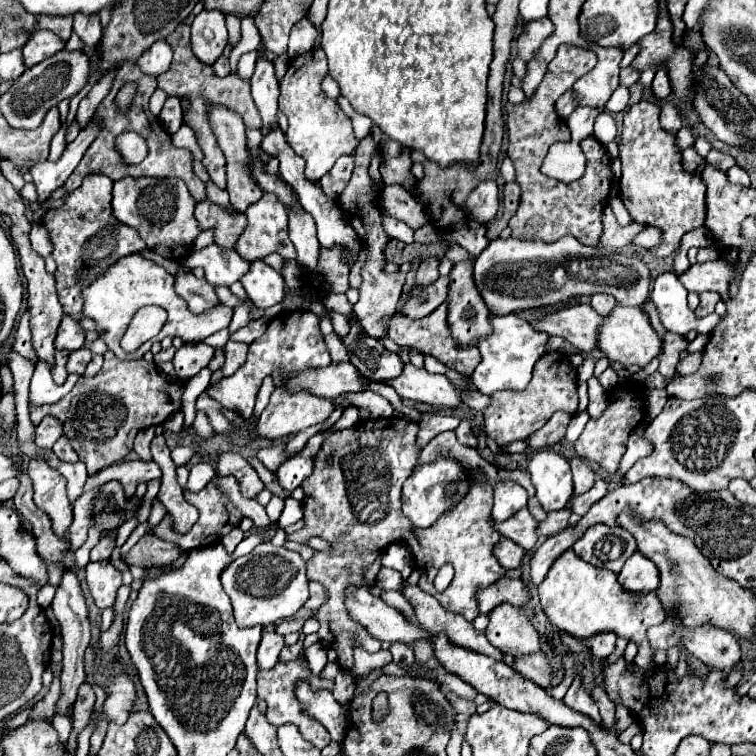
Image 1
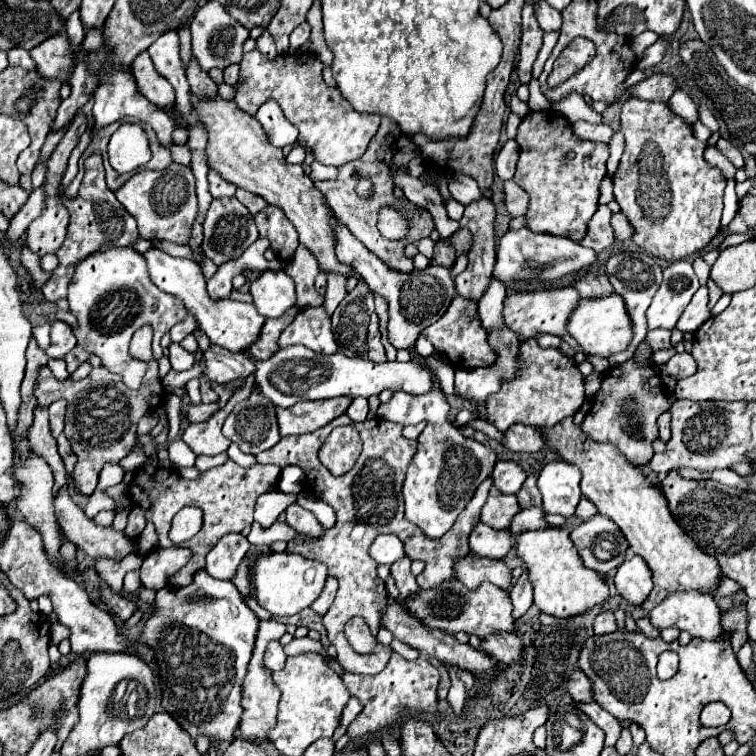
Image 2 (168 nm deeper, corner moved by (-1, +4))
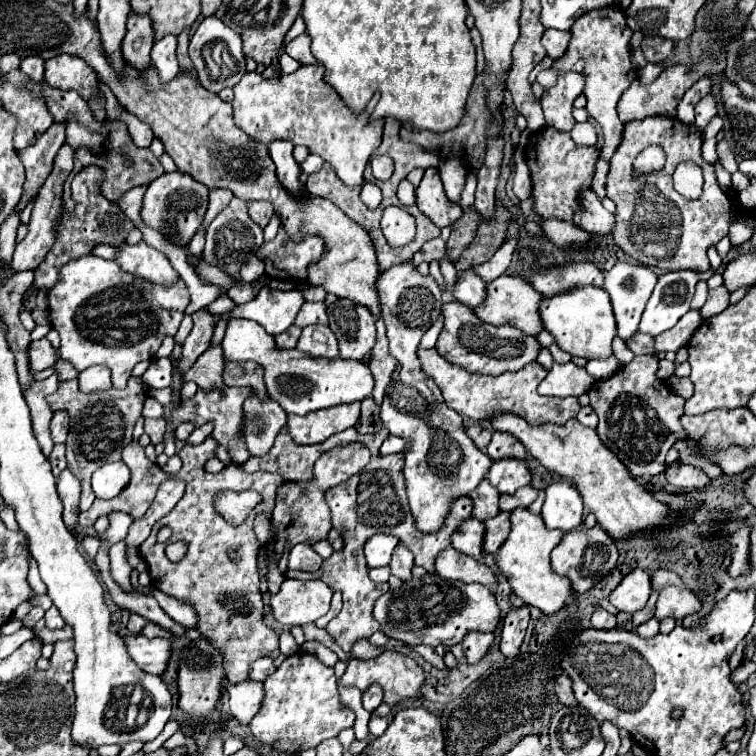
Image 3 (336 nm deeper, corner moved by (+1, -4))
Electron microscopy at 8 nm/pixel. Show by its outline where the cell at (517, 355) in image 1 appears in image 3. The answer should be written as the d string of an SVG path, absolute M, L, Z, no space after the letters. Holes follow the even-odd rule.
M465 269L459 273L459 279L453 287L453 295L459 303L467 307L477 307L485 295L485 281L473 273L473 269Z

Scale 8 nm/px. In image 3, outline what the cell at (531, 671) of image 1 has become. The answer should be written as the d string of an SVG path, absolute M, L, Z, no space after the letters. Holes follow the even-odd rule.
M473 631L467 633L465 639L461 641L467 663L477 663L493 645L493 633L481 633L481 631Z

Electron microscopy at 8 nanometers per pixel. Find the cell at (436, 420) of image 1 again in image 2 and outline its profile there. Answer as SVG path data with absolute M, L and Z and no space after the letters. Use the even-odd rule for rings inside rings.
M473 419L465 423L463 427L472 427L478 431L483 432L484 434L488 435L490 438L493 438L499 442L501 442L503 439L503 433L488 421L484 421L481 419Z

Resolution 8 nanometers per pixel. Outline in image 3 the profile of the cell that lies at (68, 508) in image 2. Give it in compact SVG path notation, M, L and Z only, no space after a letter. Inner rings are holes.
M63 469L61 475L57 477L57 491L63 501L63 519L67 529L73 531L77 527L77 505L79 505L79 495L81 495L81 485L79 481L71 475L69 469Z

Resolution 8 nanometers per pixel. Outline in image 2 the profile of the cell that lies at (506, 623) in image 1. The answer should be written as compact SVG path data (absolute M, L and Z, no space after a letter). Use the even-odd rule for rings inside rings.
M451 581L451 583L445 583L445 587L437 587L437 591L421 589L421 595L417 595L417 599L405 601L405 605L427 627L441 627L443 631L449 631L453 635L459 631L467 631L471 635L485 639L491 633L499 633L499 631L515 633L517 631L509 593L491 583L483 583L477 591L469 591L461 581Z

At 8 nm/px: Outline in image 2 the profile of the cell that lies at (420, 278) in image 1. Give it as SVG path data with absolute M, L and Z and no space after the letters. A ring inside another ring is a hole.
M435 243L435 251L433 251L433 257L431 257L431 265L441 265L441 267L447 267L451 269L453 263L455 263L455 249L447 243Z

